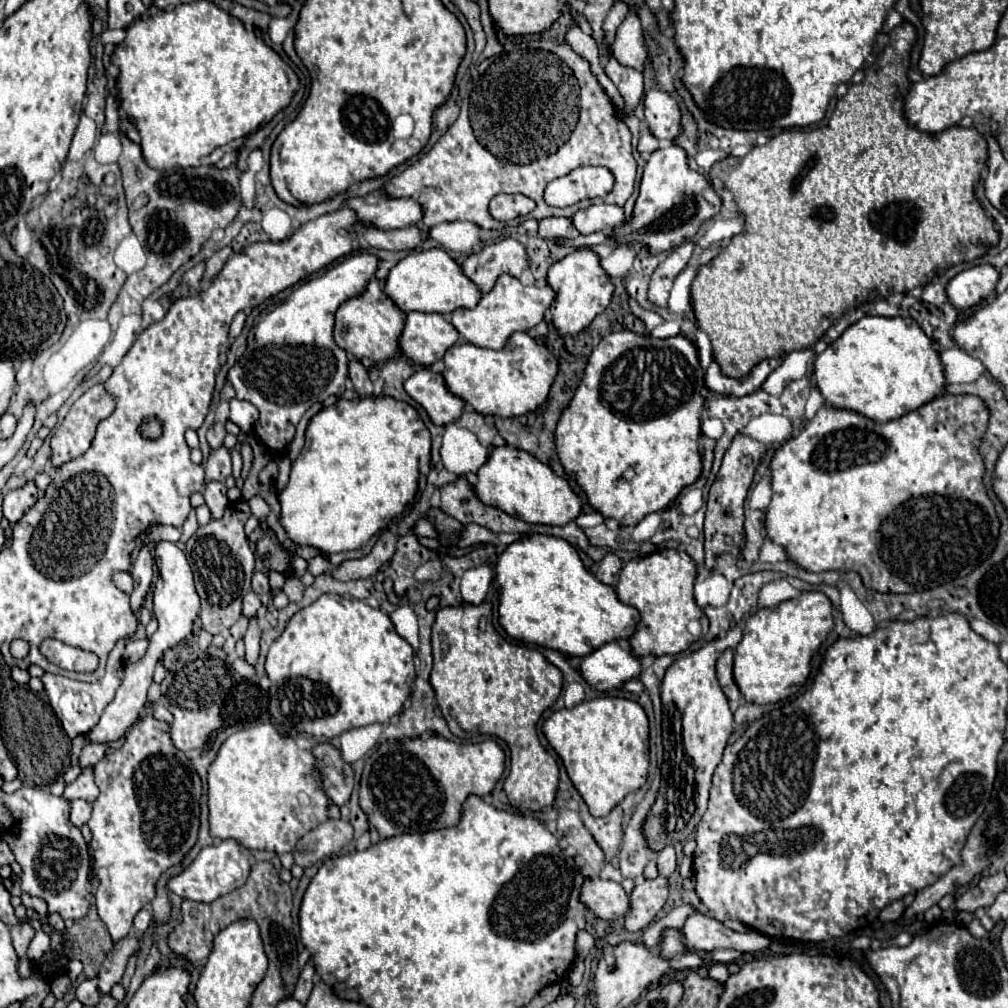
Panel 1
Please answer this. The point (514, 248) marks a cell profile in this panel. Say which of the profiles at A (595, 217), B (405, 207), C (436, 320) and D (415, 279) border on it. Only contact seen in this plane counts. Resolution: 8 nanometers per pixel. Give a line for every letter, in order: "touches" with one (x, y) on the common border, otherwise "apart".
A: apart
B: apart
C: apart
D: touches (471, 279)

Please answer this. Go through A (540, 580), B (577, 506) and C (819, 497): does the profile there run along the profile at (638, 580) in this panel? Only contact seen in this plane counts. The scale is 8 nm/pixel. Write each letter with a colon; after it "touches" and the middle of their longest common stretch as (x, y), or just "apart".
A: touches (631, 606)
B: apart
C: apart

